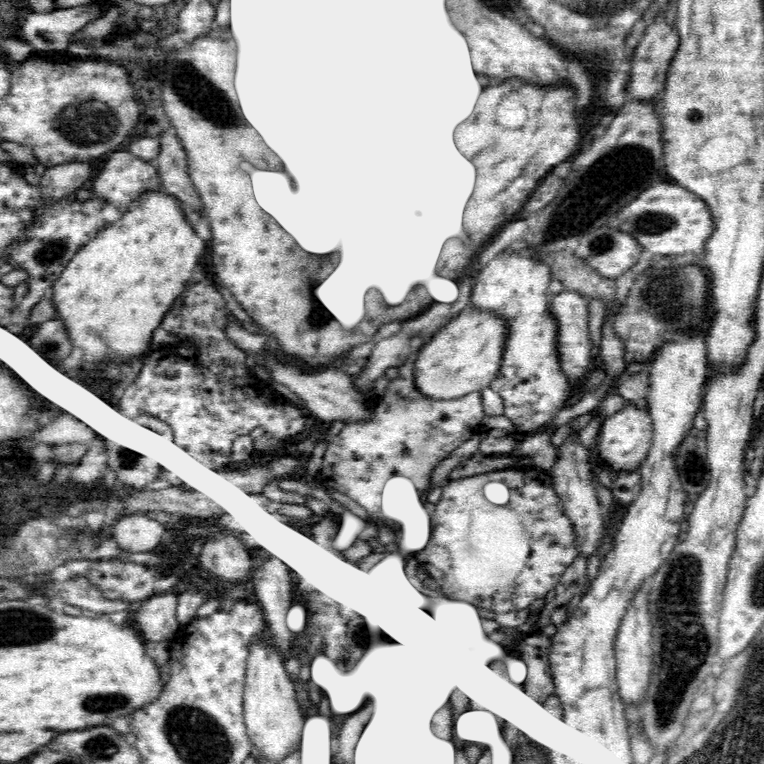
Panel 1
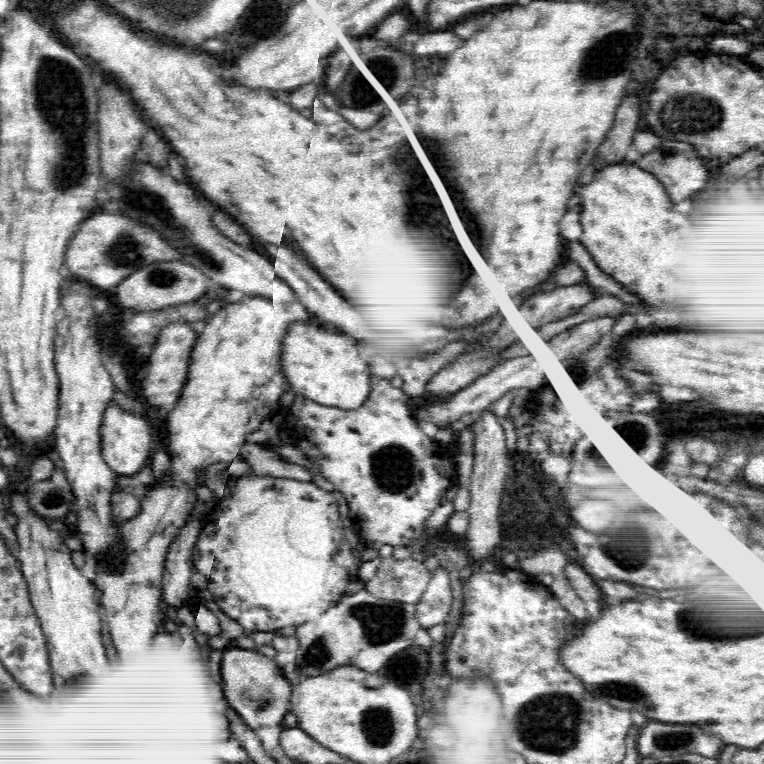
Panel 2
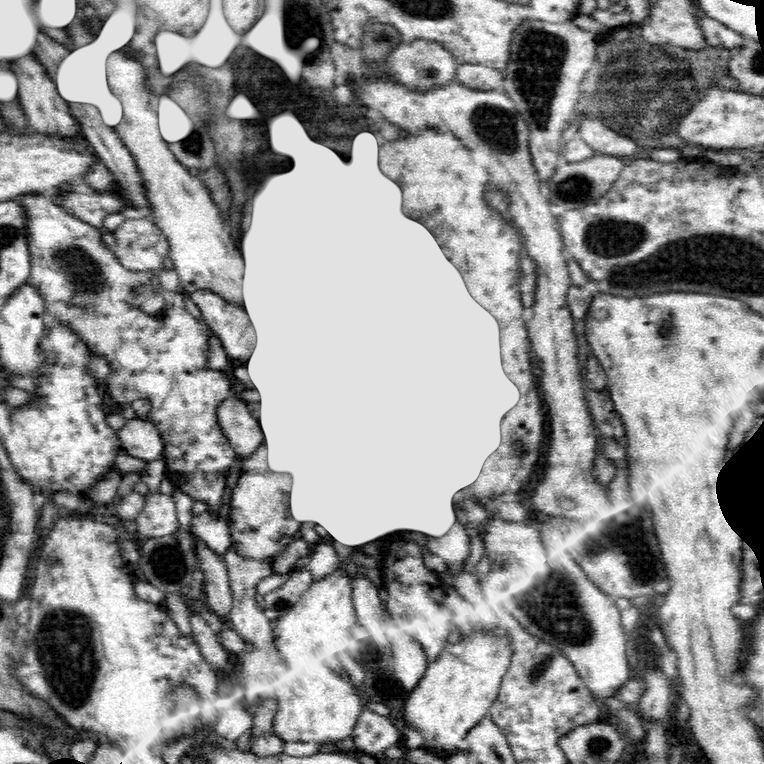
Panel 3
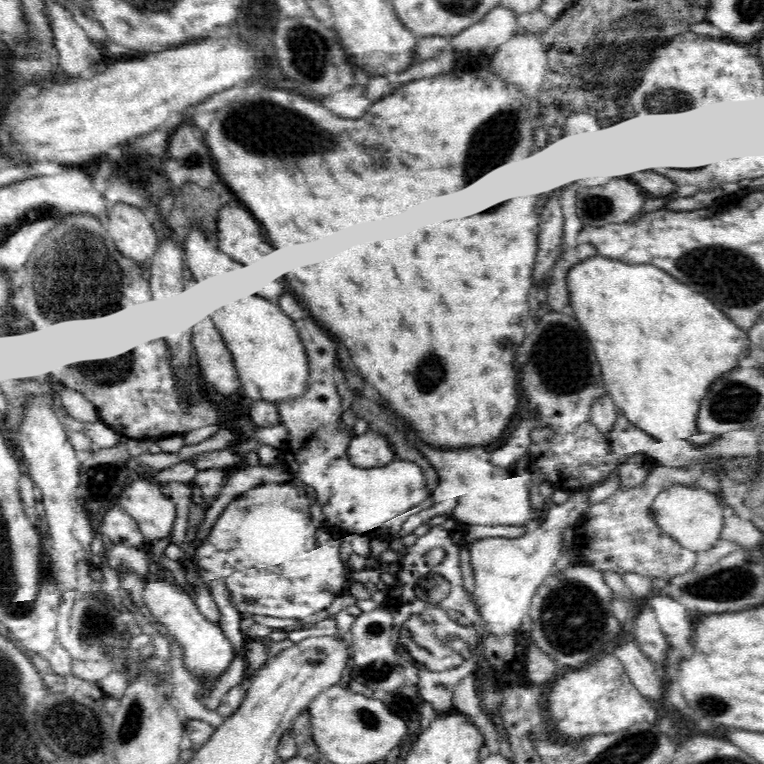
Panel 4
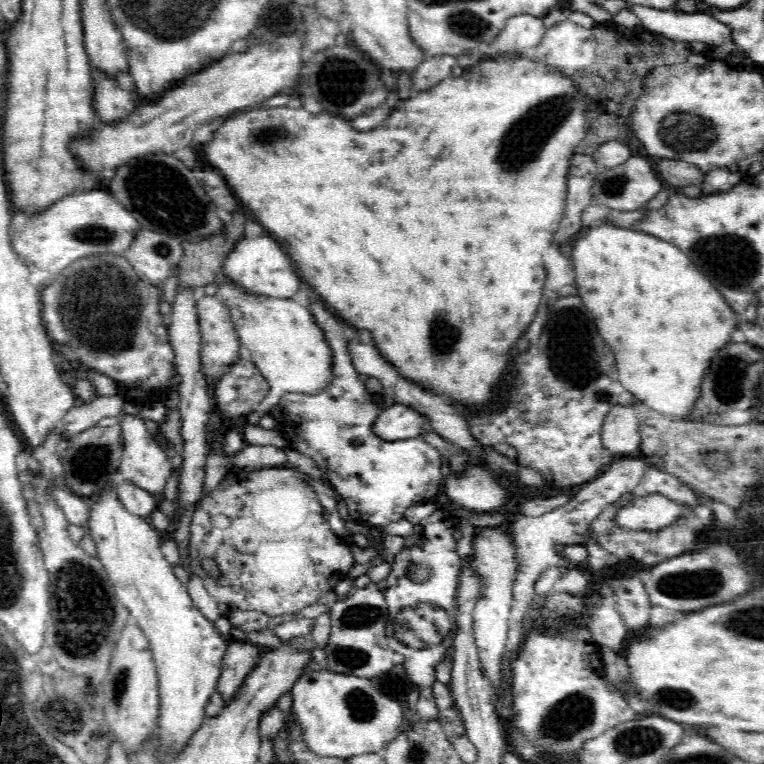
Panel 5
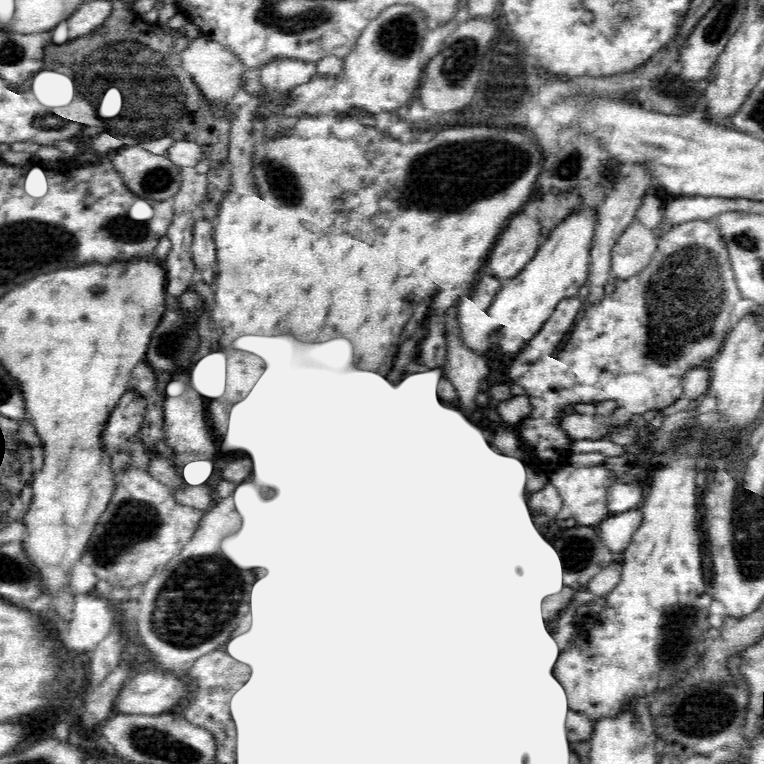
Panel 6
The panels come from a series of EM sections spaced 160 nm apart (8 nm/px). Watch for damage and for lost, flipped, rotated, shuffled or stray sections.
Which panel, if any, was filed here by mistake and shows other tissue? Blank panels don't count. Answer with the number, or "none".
none

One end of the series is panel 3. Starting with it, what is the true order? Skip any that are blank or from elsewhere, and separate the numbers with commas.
3, 6, 4, 5, 1, 2

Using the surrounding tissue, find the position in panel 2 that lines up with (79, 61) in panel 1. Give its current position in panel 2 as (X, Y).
(706, 53)

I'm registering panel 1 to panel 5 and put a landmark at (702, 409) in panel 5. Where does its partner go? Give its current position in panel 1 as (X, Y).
(54, 420)

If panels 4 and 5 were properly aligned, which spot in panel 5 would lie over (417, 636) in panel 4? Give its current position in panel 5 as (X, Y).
(400, 621)

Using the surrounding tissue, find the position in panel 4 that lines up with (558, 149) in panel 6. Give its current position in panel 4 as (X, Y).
(199, 122)

